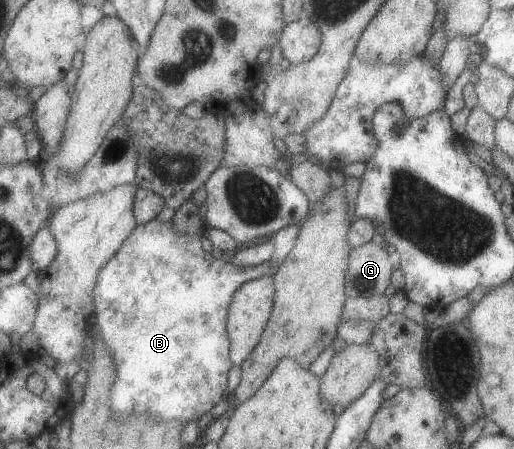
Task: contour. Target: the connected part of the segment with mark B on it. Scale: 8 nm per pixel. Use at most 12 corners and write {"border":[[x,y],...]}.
{"border":[[150,221],[100,271],[112,406],[203,420],[228,394],[239,267]]}

